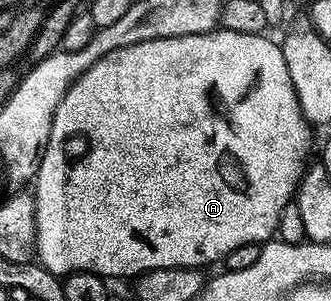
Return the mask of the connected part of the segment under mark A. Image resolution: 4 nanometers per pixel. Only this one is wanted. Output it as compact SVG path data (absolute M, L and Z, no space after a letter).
M224 27L212 29L209 33L196 33L195 35L183 35L182 37L168 37L167 39L151 39L143 43L135 43L131 47L119 47L115 51L111 51L107 55L103 55L103 59L99 59L89 70L83 74L80 79L70 85L69 90L63 95L63 99L59 103L59 107L53 116L51 123L51 135L49 142L45 148L45 154L41 160L41 166L35 178L35 200L37 203L37 252L36 260L40 262L43 268L54 273L57 277L64 278L70 273L93 273L96 277L112 279L112 277L130 277L136 279L142 273L151 271L152 269L166 269L167 267L206 267L212 261L217 263L224 262L225 257L231 251L235 251L235 247L243 247L243 243L255 243L261 245L270 240L274 236L273 233L277 229L277 224L281 221L281 212L285 208L290 208L291 202L294 200L297 185L301 181L301 175L307 167L305 156L309 153L309 132L311 126L306 121L299 101L295 95L295 87L291 83L291 75L287 75L287 59L283 59L283 51L280 44L276 40L272 41L269 35L260 33L259 35L243 35L240 31L231 31Z

